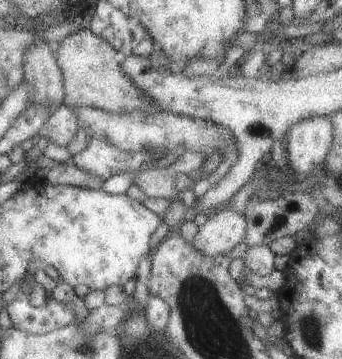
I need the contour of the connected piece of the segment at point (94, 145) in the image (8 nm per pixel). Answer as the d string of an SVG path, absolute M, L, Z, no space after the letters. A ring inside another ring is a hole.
M91 137L86 147L71 156L69 162L104 180L115 173L139 170L144 159L148 157L144 157L140 149L138 152L127 152L109 144L104 138Z

